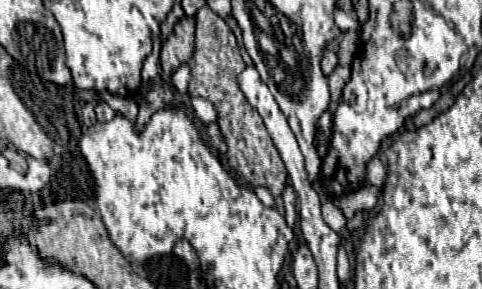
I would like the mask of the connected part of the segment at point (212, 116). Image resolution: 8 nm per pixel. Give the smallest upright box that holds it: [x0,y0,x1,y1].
[190,96,217,123]

